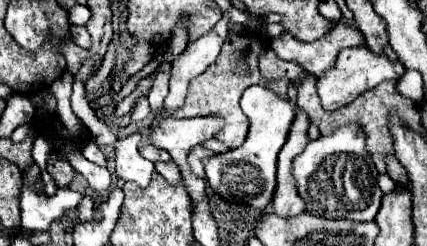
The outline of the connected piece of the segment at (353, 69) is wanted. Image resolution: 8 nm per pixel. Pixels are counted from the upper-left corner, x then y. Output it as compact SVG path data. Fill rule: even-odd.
M368 47L344 49L338 55L336 67L330 73L326 73L324 77L318 79L318 95L320 95L322 107L328 109L328 111L334 111L334 109L342 107L342 105L348 105L350 101L354 101L360 93L364 93L368 89L374 89L382 81L388 81L388 79L396 81L404 72L405 68L400 62L390 61L384 53L376 55Z

